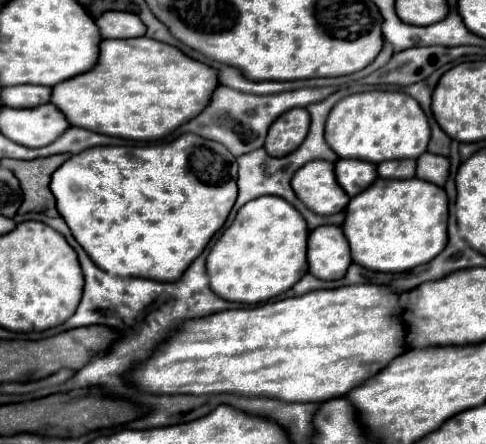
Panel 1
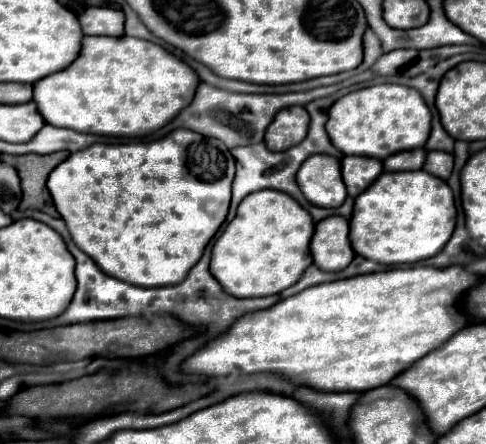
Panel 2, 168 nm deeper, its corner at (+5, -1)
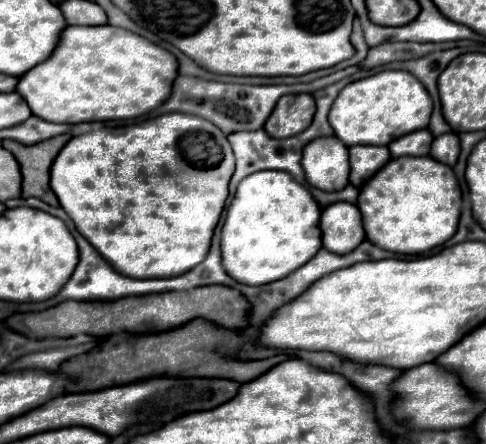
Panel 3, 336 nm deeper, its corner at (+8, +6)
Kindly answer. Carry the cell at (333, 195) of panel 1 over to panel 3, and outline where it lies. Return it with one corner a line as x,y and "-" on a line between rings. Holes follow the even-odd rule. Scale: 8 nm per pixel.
336,136
316,138
306,144
300,164
314,188
338,192
348,186
348,148

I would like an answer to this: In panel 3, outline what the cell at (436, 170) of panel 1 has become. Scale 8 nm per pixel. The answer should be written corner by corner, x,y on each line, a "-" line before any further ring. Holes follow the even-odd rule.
450,132
450,134
442,134
442,136
434,138
432,150
430,150
430,156
432,156
434,160
440,160
442,164
454,166
456,160
458,160
458,154
460,154
458,134

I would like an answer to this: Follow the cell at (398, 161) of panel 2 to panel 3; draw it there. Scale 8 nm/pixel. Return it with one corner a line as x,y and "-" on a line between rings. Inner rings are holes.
424,128
424,130
410,132
408,136
402,136
400,140
394,140
388,146
388,150
390,150
392,158
400,158
400,156
428,156
432,140
434,140
434,136

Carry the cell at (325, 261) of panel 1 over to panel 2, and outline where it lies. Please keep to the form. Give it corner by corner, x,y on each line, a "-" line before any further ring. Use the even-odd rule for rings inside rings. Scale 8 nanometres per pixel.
333,215
319,221
311,239
311,255
313,263
323,271
345,269
355,257
349,239
349,219

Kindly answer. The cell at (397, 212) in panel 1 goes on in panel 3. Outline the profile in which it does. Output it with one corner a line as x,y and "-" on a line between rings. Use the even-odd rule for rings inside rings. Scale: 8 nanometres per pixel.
402,156
392,158
360,188
356,206
362,212
368,242
396,254
420,254
454,236
462,208
462,192
450,166
430,156

